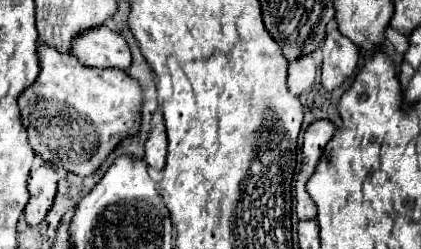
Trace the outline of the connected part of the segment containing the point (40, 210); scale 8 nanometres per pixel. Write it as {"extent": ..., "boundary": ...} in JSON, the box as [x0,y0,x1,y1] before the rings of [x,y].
{"extent":[24,164,58,226],"boundary":[[[42,164],[30,170],[30,176],[28,176],[30,200],[24,208],[24,220],[30,226],[40,224],[44,220],[44,214],[48,212],[48,206],[52,204],[52,198],[56,194],[56,182],[58,182],[58,176],[50,164]]]}

